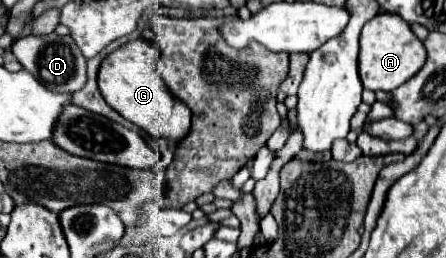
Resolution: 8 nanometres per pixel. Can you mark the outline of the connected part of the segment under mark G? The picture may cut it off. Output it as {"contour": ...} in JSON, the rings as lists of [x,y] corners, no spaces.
{"contour":[[[134,39],[110,53],[100,65],[98,87],[112,109],[150,135],[172,141],[186,137],[186,129],[190,129],[190,109],[186,109],[186,105],[178,101],[162,81],[162,73],[158,71],[158,47],[150,41]]]}

